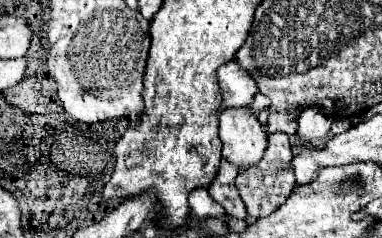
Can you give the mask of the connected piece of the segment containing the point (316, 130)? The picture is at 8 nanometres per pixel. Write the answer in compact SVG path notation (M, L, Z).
M304 109L298 117L298 135L302 139L322 139L328 135L332 119L320 109Z

